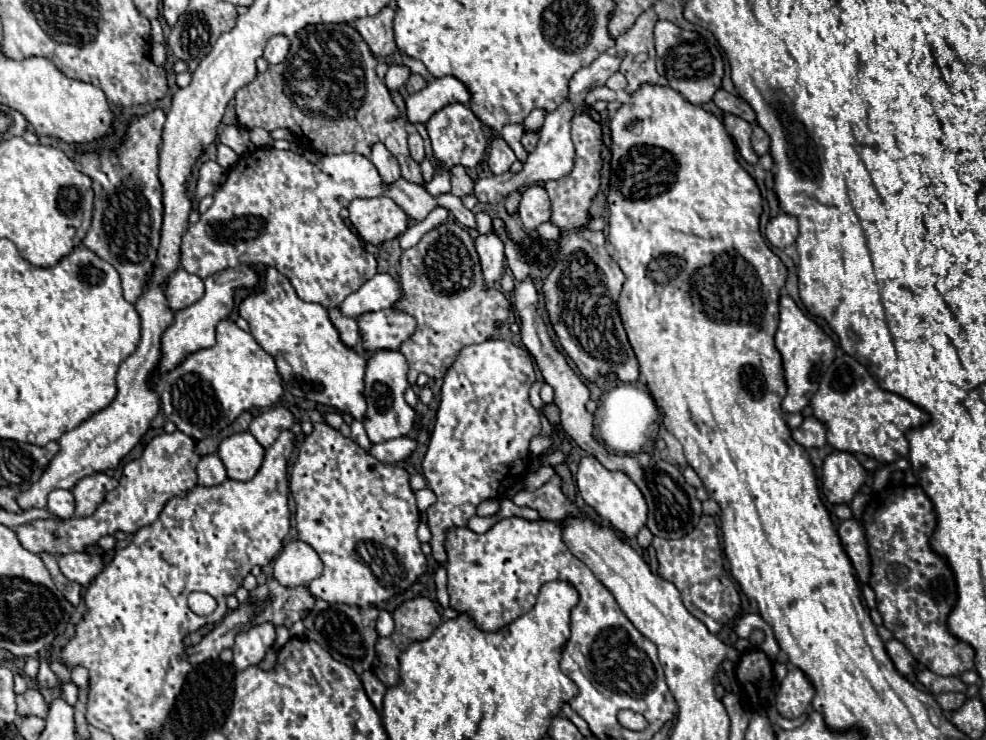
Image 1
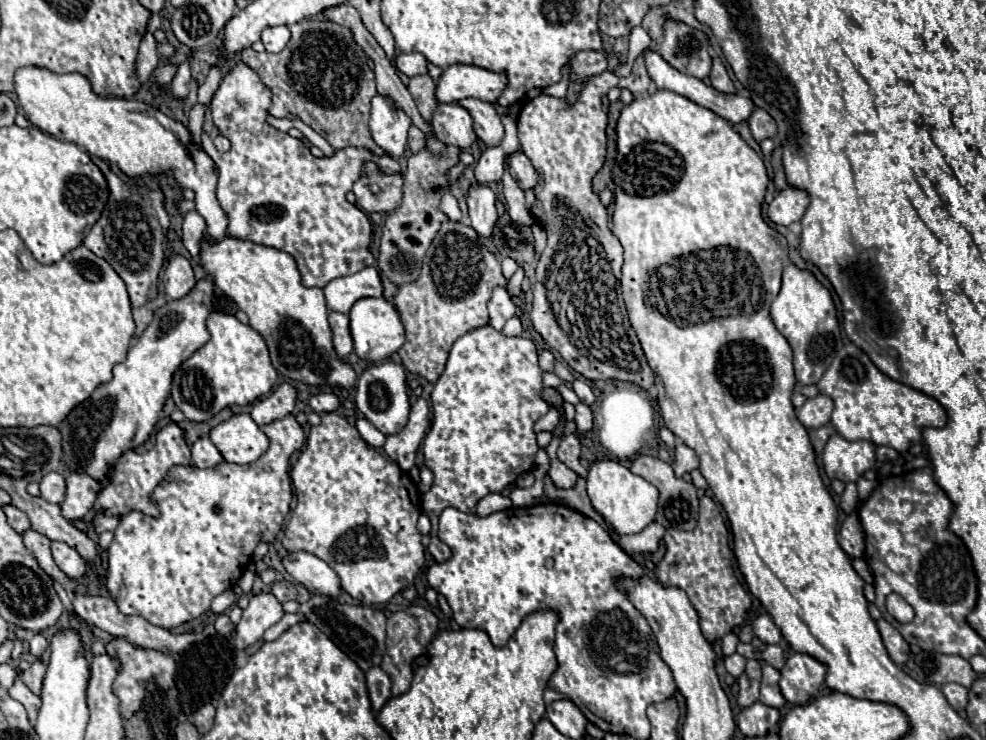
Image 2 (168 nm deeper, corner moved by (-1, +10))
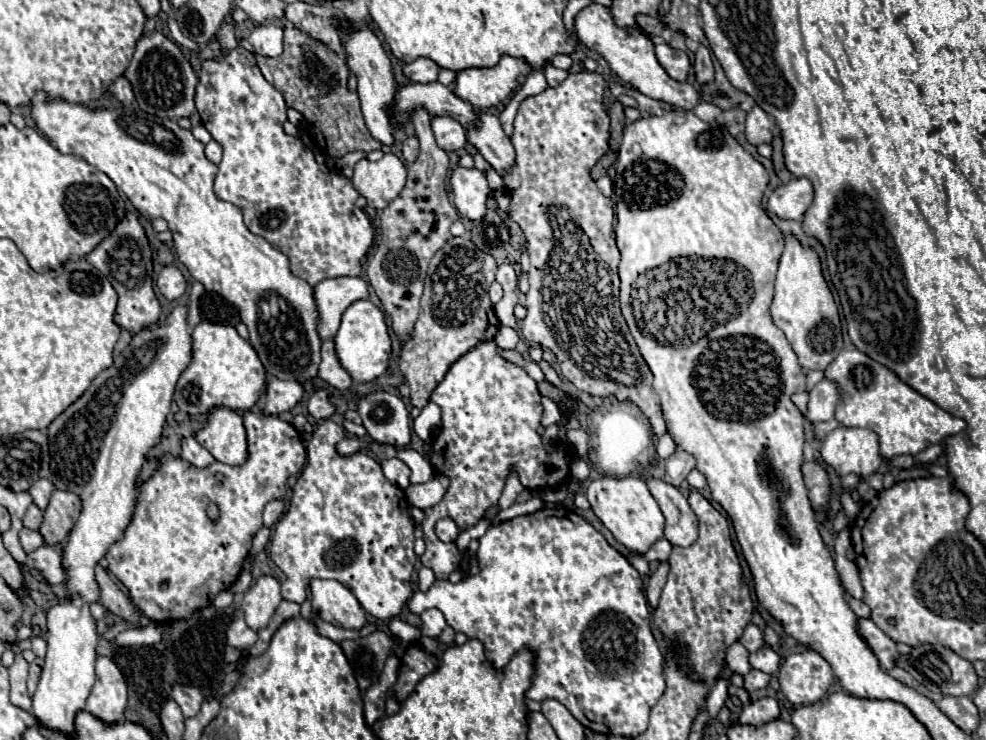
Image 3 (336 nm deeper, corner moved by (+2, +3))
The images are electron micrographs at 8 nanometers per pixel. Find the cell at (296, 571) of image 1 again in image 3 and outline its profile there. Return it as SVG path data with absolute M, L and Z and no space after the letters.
M311 579L309 589L313 597L313 613L323 621L345 629L359 629L367 623L363 607L353 597L353 593L339 581Z

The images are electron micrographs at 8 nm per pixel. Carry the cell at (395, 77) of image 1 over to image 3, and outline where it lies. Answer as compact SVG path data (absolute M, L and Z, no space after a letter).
M419 57L413 63L407 63L403 67L403 75L411 83L431 83L431 81L437 81L437 73L439 73L439 67L431 59L423 59L423 57Z

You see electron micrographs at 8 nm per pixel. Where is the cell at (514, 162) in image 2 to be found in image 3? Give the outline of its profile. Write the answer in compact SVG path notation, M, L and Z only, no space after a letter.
M477 111L477 115L481 119L481 125L467 129L467 139L503 177L515 165L515 149L511 147L511 139L503 133L501 123L495 115L483 111Z

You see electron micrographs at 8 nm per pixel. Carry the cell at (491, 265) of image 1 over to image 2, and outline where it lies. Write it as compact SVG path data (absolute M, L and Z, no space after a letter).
M474 184L468 188L468 214L470 214L470 226L480 236L492 236L492 228L498 220L496 206L494 206L494 192L484 184Z

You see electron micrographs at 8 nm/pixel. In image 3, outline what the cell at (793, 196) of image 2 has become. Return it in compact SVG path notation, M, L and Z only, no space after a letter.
M801 177L801 179L791 179L787 185L779 185L769 201L767 207L771 213L775 213L779 219L793 219L801 221L803 213L807 207L813 203L813 187L811 183Z

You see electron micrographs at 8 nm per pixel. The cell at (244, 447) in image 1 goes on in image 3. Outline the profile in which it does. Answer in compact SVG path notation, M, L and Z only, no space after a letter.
M227 407L213 409L213 413L207 419L207 427L203 427L195 437L221 463L243 465L247 461L247 433L243 427L243 417L233 409Z

